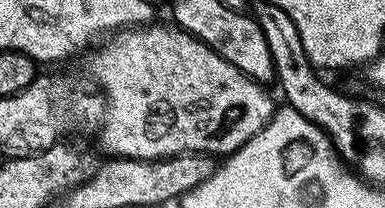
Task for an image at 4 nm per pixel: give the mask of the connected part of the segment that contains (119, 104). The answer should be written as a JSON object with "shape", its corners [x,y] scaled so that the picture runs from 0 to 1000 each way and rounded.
{"shape":[[[395,111],[301,154],[286,188],[270,192],[255,226],[234,240],[231,269],[236,279],[226,293],[226,332],[236,346],[239,380],[268,423],[268,447],[278,462],[281,495],[288,500],[288,548],[281,563],[275,548],[273,577],[255,625],[255,639],[260,635],[260,707],[291,760],[332,755],[335,764],[366,764],[369,774],[405,774],[421,755],[457,755],[473,736],[522,736],[530,745],[571,745],[569,736],[597,745],[613,736],[629,697],[647,688],[647,668],[657,668],[657,649],[668,649],[668,630],[678,630],[701,591],[704,558],[712,553],[719,519],[719,490],[683,433],[691,423],[675,394],[657,385],[655,370],[636,365],[623,332],[605,322],[605,303],[574,284],[574,264],[564,264],[564,245],[545,236],[522,188],[512,188],[496,159],[483,159],[481,144],[457,130],[452,115],[413,115]]]}

